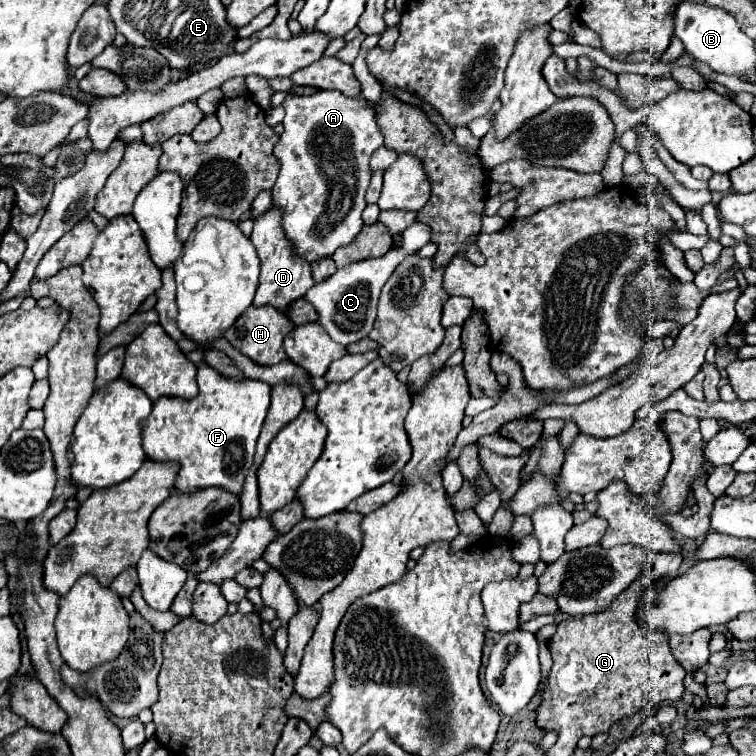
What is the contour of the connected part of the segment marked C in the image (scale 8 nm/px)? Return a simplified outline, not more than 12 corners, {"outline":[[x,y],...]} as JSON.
{"outline":[[411,224],[403,246],[343,266],[303,298],[335,342],[367,338],[379,292],[403,256],[431,240]]}

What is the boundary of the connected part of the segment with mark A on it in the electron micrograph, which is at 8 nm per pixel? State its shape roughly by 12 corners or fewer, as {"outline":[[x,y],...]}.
{"outline":[[287,94],[273,204],[313,262],[361,230],[365,98]]}

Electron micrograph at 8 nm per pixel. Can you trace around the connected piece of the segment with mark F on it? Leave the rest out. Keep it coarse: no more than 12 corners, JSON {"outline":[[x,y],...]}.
{"outline":[[197,366],[141,426],[181,492],[241,494],[271,386]]}

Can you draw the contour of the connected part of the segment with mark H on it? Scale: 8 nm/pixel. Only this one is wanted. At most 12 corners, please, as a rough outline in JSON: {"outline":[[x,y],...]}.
{"outline":[[249,306],[225,338],[257,364],[285,360],[295,324],[273,306]]}

